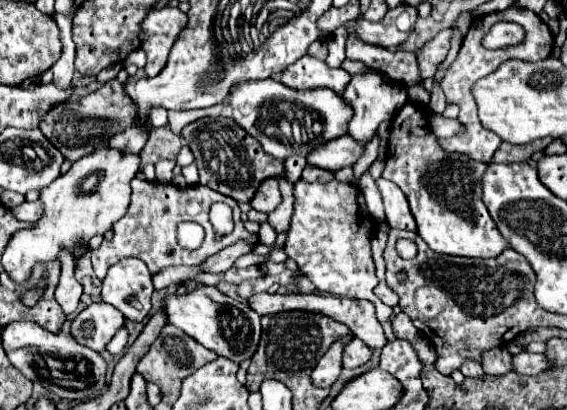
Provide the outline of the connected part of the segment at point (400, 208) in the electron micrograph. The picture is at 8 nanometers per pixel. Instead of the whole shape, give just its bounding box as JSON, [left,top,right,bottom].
[375,176,415,230]

